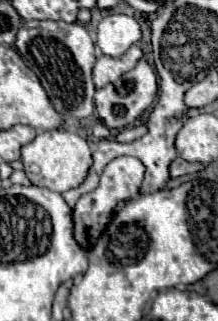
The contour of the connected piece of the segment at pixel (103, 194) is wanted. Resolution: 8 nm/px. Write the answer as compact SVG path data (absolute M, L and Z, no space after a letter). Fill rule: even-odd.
M117 157L113 159L101 173L101 183L95 191L81 195L81 199L77 201L75 209L73 209L73 223L75 223L75 239L81 243L81 247L91 249L93 243L101 237L101 233L107 229L107 223L111 221L113 209L117 205L117 201L129 201L137 197L137 189L143 181L143 173L145 167L139 159L133 157Z

